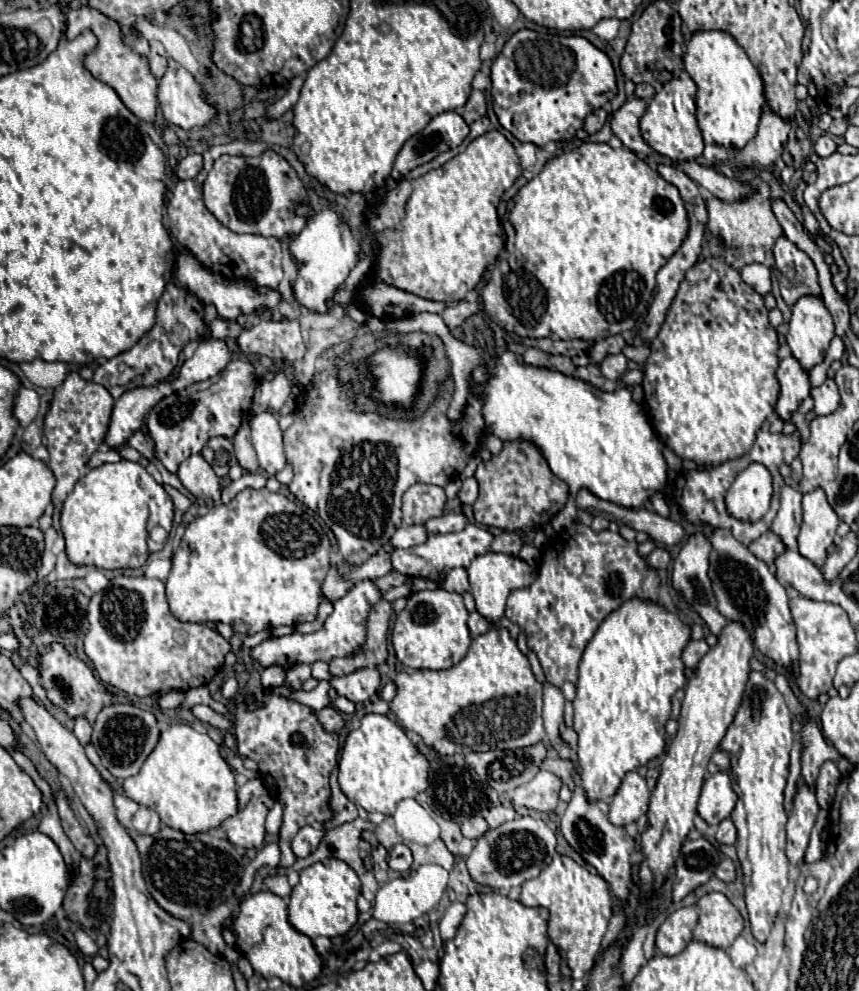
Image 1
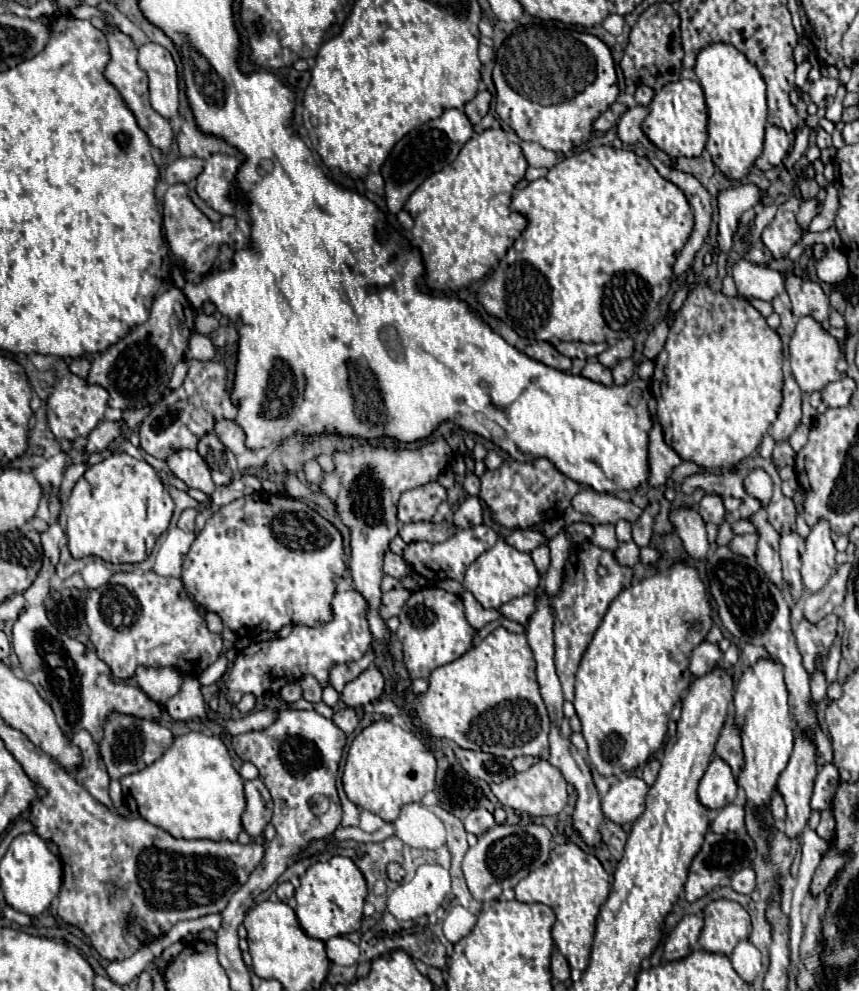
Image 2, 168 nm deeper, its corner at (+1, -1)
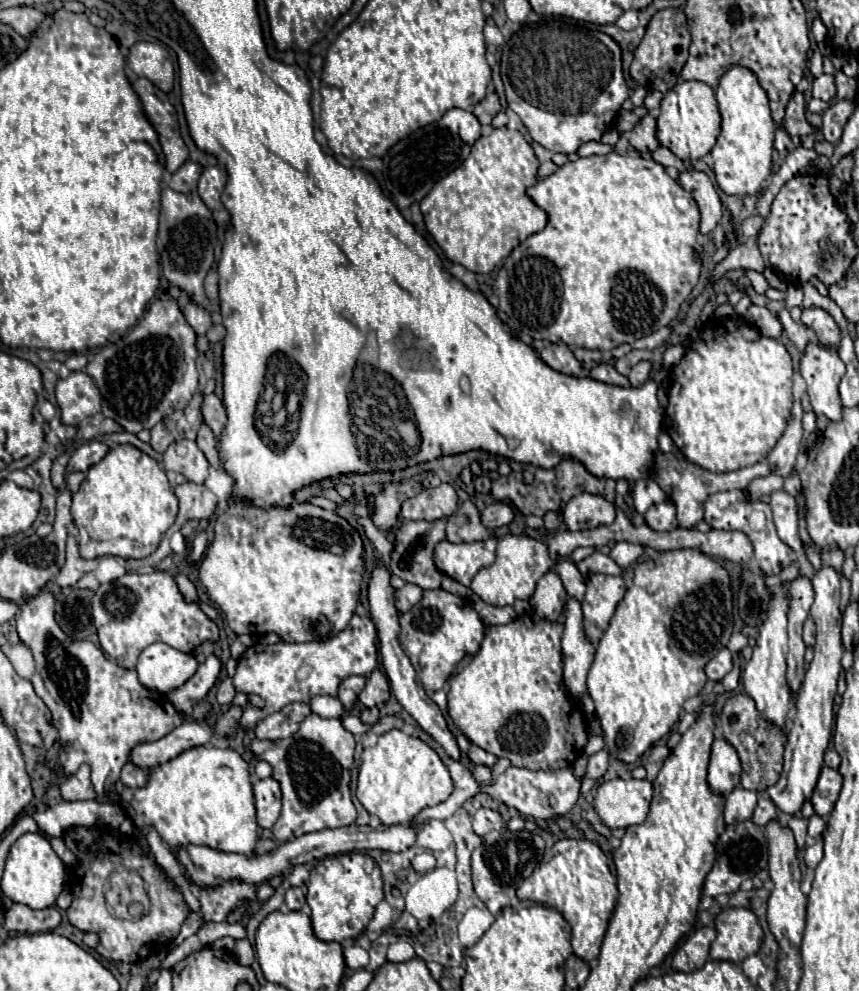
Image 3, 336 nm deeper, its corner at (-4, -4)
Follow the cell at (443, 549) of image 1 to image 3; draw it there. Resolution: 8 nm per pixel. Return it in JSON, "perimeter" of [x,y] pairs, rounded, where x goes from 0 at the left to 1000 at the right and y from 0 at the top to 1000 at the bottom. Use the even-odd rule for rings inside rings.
{"perimeter":[[[570,540],[563,546],[552,548],[522,548],[512,546],[505,556],[505,568],[512,578],[526,582],[529,586],[538,590],[547,590],[549,582],[575,568],[580,546],[575,540]]]}

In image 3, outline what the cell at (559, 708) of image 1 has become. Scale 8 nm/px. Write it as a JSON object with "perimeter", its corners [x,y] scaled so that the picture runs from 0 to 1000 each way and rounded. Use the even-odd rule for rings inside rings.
{"perimeter":[[[638,576],[624,588],[624,596],[617,602],[617,610],[622,613],[622,617],[629,625],[643,629],[643,627],[652,625],[657,604],[659,604],[659,594],[654,592],[650,580],[645,576]]]}

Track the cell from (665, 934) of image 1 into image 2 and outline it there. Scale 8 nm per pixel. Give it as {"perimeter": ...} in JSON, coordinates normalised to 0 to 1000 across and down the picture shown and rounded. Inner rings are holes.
{"perimeter":[[[811,922],[797,924],[786,934],[786,938],[776,945],[774,955],[772,955],[772,967],[774,969],[793,969],[802,961],[807,961],[811,957],[816,936],[818,936],[818,926],[816,924],[811,924]]]}

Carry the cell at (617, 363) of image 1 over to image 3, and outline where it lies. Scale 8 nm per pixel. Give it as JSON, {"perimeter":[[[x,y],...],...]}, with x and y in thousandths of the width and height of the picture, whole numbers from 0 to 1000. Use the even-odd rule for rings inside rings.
{"perimeter":[[[747,364],[747,366],[743,366],[743,368],[738,368],[736,372],[733,372],[733,376],[731,376],[731,382],[733,382],[733,388],[736,391],[743,391],[743,388],[747,388],[750,384],[754,384],[757,382],[757,364]]]}

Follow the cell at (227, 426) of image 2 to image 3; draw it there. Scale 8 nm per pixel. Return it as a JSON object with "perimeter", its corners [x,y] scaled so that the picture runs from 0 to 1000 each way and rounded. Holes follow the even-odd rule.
{"perimeter":[[[251,399],[237,401],[235,419],[237,419],[237,427],[249,435],[251,441],[256,441],[261,435],[261,427],[263,427],[263,415],[261,415],[258,405]]]}

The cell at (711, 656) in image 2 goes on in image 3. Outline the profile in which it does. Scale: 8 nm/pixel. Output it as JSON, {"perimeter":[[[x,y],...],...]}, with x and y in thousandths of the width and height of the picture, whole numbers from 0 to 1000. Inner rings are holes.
{"perimeter":[[[838,655],[831,665],[822,671],[822,681],[827,687],[841,687],[841,683],[852,675],[852,659],[847,655]]]}

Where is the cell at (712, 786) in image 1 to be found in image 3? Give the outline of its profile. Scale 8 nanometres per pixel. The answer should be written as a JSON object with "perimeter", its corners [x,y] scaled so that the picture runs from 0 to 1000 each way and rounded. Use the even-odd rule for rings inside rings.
{"perimeter":[[[834,746],[829,752],[829,764],[824,774],[824,792],[834,802],[847,802],[847,798],[861,792],[861,766],[852,752],[843,746]]]}

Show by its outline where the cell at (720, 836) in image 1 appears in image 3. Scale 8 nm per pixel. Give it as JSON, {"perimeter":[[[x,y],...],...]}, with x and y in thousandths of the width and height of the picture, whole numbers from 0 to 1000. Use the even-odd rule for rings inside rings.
{"perimeter":[[[857,794],[852,800],[845,802],[845,816],[843,816],[843,828],[845,832],[857,832],[864,828],[875,826],[875,820],[880,816],[880,800],[868,798],[864,794]]]}

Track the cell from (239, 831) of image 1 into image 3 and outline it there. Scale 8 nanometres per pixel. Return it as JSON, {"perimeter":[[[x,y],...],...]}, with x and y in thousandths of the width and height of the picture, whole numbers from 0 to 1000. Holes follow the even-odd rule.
{"perimeter":[[[305,786],[296,792],[296,806],[300,818],[300,832],[314,837],[326,824],[326,792],[321,786]]]}

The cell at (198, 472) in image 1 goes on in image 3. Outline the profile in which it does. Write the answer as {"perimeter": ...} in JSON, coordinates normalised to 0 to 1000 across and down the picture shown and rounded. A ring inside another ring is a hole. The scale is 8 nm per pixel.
{"perimeter":[[[212,443],[200,447],[191,457],[191,471],[205,477],[212,477],[219,485],[235,489],[242,481],[242,465],[237,457],[228,451],[226,445]]]}

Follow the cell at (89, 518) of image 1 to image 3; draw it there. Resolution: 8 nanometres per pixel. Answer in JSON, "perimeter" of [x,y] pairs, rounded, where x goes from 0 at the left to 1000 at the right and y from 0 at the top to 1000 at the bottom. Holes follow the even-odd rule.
{"perimeter":[[[154,449],[130,451],[116,467],[112,467],[102,473],[102,481],[93,489],[91,497],[86,497],[86,502],[84,502],[84,522],[86,522],[86,530],[91,532],[93,560],[98,560],[98,564],[112,564],[119,560],[135,560],[142,564],[168,564],[168,562],[177,560],[184,554],[184,548],[191,538],[191,528],[193,528],[189,524],[189,520],[191,520],[189,510],[182,510],[182,506],[177,502],[182,502],[182,499],[198,502],[198,506],[200,506],[198,530],[205,526],[205,518],[207,518],[205,499],[193,485],[196,483],[193,483],[191,475],[184,471],[184,467],[179,463],[175,463],[172,459],[168,459],[163,453],[158,453]]]}

